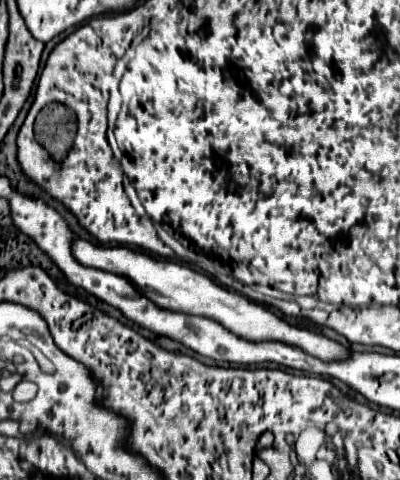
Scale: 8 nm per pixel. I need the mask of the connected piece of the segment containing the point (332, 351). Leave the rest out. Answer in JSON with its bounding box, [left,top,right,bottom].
[72,238,350,362]

